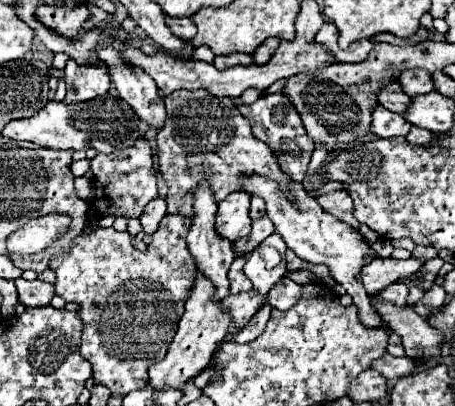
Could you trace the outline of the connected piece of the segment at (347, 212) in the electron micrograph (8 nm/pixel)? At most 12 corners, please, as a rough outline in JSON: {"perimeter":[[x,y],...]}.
{"perimeter":[[346,191],[320,195],[326,213],[356,230],[353,201]]}

